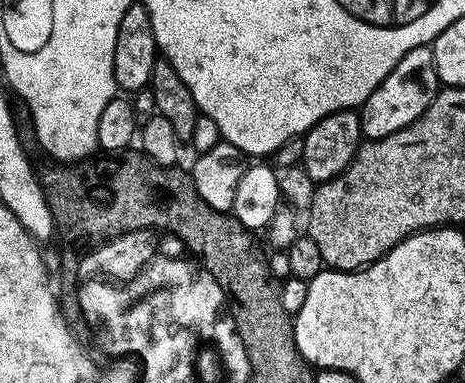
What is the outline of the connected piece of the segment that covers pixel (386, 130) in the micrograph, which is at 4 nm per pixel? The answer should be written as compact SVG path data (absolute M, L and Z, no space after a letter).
M418 46L413 48L413 52L405 52L405 56L401 56L393 72L389 72L389 76L381 80L381 84L363 101L358 111L363 138L384 138L393 136L393 132L401 132L401 128L413 124L413 120L417 120L421 112L429 108L440 89L441 83L437 76L437 64L433 64L431 46Z

